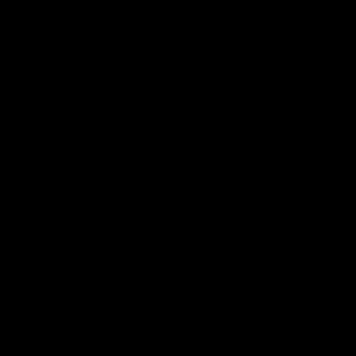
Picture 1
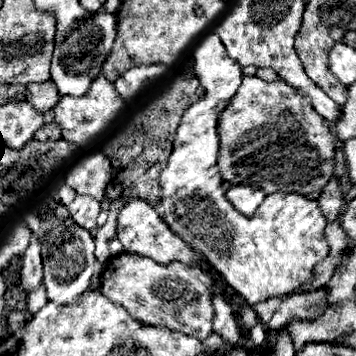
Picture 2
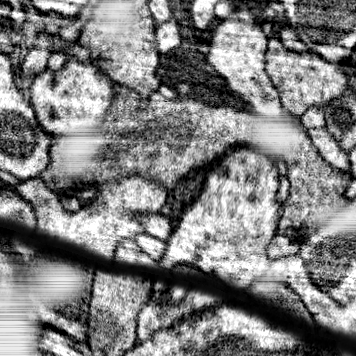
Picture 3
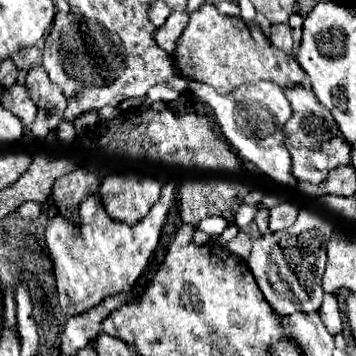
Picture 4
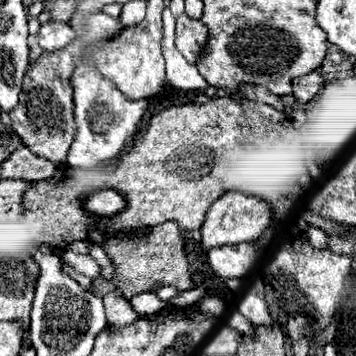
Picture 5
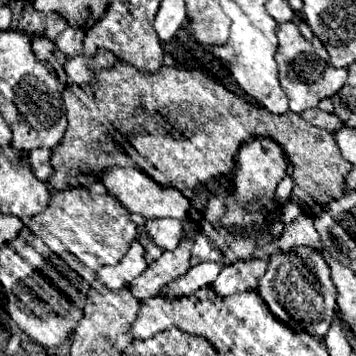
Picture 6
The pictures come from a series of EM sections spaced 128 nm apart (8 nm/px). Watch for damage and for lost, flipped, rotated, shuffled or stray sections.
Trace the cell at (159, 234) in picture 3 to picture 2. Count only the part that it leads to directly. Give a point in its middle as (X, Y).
(274, 142)

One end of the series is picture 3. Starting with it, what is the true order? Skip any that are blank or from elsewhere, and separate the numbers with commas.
3, 6, 5, 4, 2

